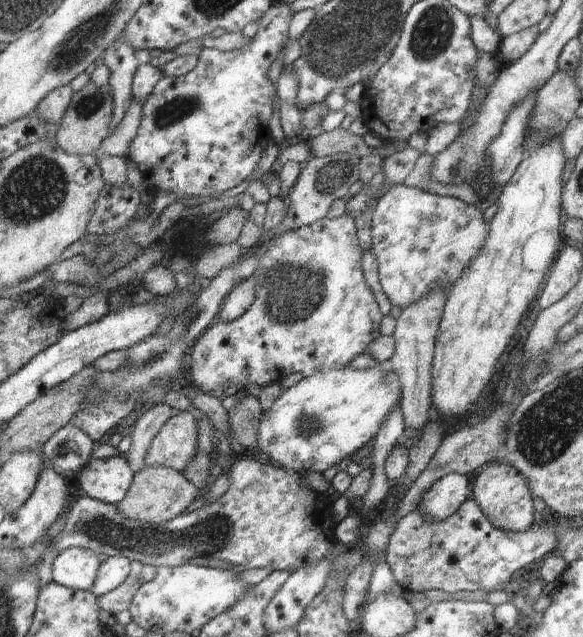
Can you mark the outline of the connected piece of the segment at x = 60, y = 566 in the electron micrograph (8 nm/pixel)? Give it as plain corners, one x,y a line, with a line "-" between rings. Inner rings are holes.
67,548
60,551
52,563
52,581
59,585
87,590
93,587
100,562
89,548

